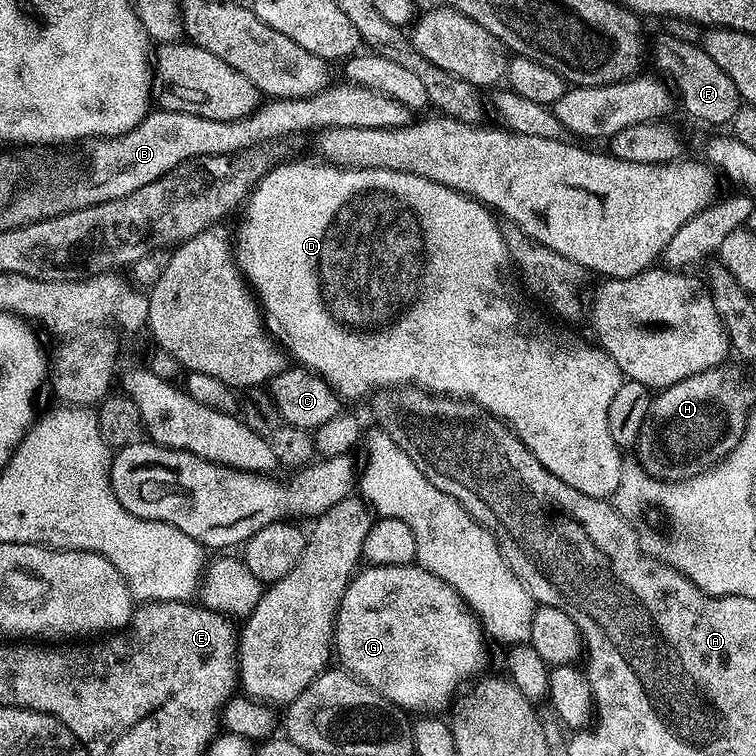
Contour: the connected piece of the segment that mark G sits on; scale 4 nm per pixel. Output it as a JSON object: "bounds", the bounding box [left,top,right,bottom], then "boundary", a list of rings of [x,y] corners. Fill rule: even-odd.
{"bounds":[334,563,488,714],"boundary":[[[415,563],[402,566],[378,564],[365,569],[365,572],[360,570],[353,575],[340,599],[334,625],[335,655],[340,655],[344,663],[341,665],[357,680],[370,685],[378,695],[386,697],[405,713],[440,714],[444,707],[445,711],[453,703],[463,680],[471,681],[483,673],[480,671],[488,660],[485,629],[458,590],[430,574],[430,570]]]}

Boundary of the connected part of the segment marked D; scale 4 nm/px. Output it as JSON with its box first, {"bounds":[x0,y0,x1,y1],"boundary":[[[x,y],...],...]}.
{"bounds":[234,162,626,500],"boundary":[[[327,162],[319,163],[277,163],[269,170],[252,189],[243,209],[244,222],[240,226],[240,237],[234,240],[234,255],[240,271],[244,273],[264,313],[268,331],[283,345],[287,355],[291,359],[293,356],[297,365],[323,378],[345,401],[356,400],[368,391],[371,393],[387,386],[415,385],[448,398],[465,396],[473,400],[473,405],[485,408],[499,420],[507,422],[518,439],[528,447],[530,454],[534,454],[534,458],[538,458],[538,462],[542,462],[542,466],[546,466],[554,478],[562,478],[566,486],[574,486],[574,490],[582,490],[582,494],[590,494],[599,500],[611,497],[611,492],[621,487],[622,449],[616,445],[614,438],[610,438],[608,411],[610,402],[614,402],[614,394],[618,394],[626,377],[620,371],[618,362],[614,362],[614,358],[610,358],[603,348],[595,343],[587,344],[582,337],[564,328],[547,324],[527,304],[529,301],[523,295],[520,297],[512,293],[504,277],[504,263],[509,263],[510,250],[504,246],[504,236],[499,226],[492,221],[493,213],[480,201],[465,196],[463,192],[455,192],[453,188],[418,174],[389,168],[338,168]]]}

